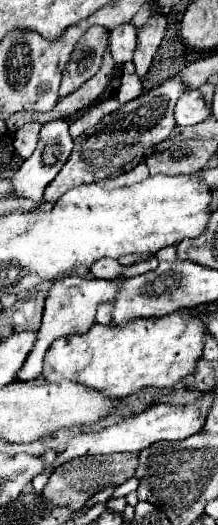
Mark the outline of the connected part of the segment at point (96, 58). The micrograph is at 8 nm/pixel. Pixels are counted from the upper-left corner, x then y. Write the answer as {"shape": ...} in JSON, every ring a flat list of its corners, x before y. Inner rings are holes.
{"shape":[[90,26,84,32,82,40,78,40,74,52,70,54,70,60,66,62,60,84,60,96,68,96,98,72,106,42,108,30,102,26]]}

